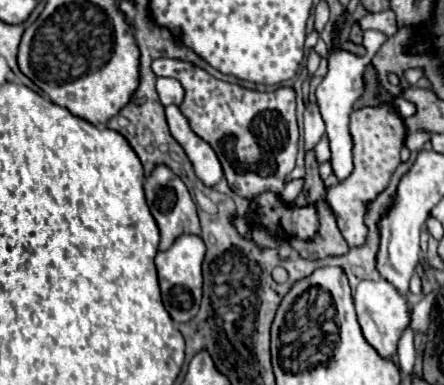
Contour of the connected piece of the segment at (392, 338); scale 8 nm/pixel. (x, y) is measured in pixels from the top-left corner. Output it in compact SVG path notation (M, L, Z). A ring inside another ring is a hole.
M380 279L380 281L360 281L360 285L354 293L354 305L356 305L356 313L358 313L358 323L362 327L362 333L364 333L366 341L382 357L394 355L400 333L410 323L410 313L408 313L406 299L384 279Z

